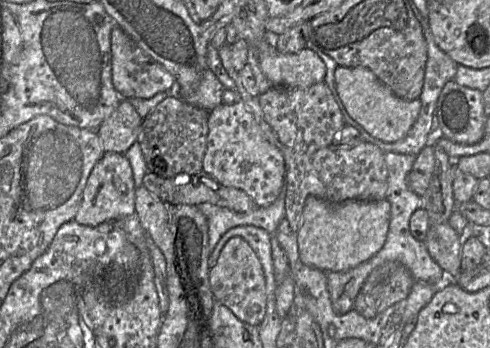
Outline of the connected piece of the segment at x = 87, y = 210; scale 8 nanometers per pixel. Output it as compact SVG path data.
M104 152L88 177L74 220L81 225L95 227L104 222L132 215L135 213L135 191L129 160L121 153Z

